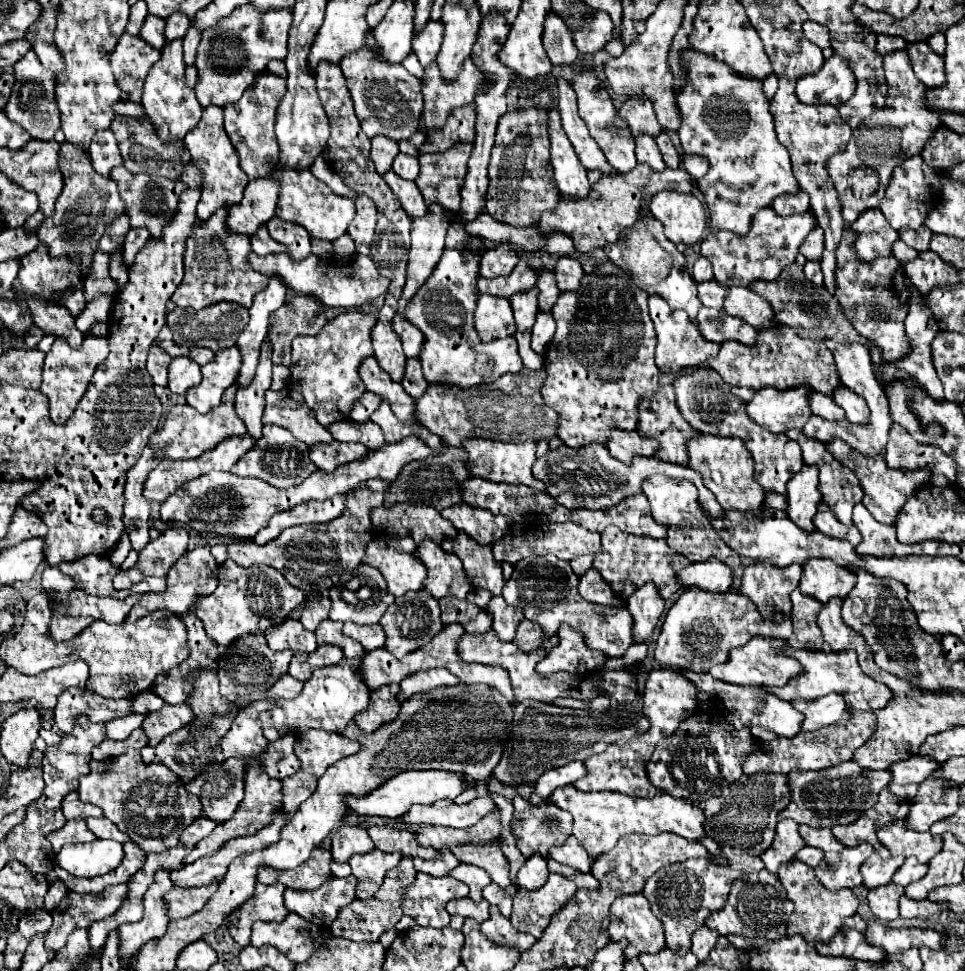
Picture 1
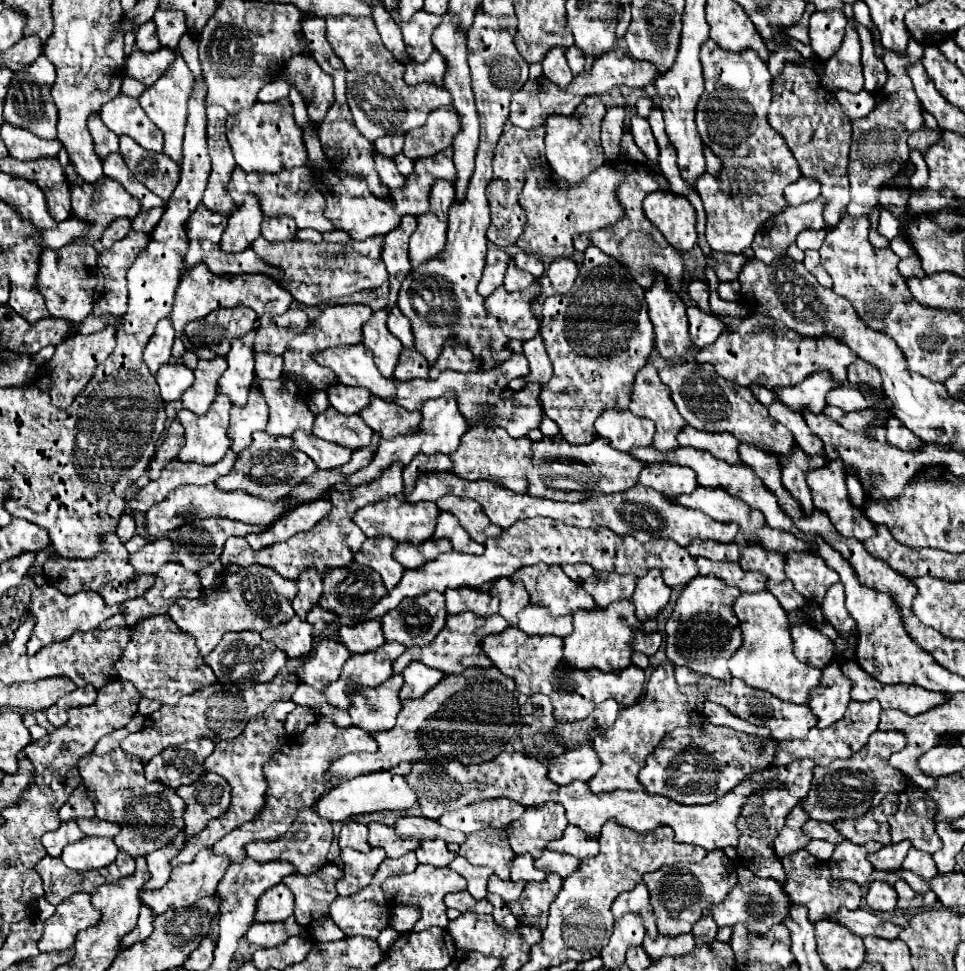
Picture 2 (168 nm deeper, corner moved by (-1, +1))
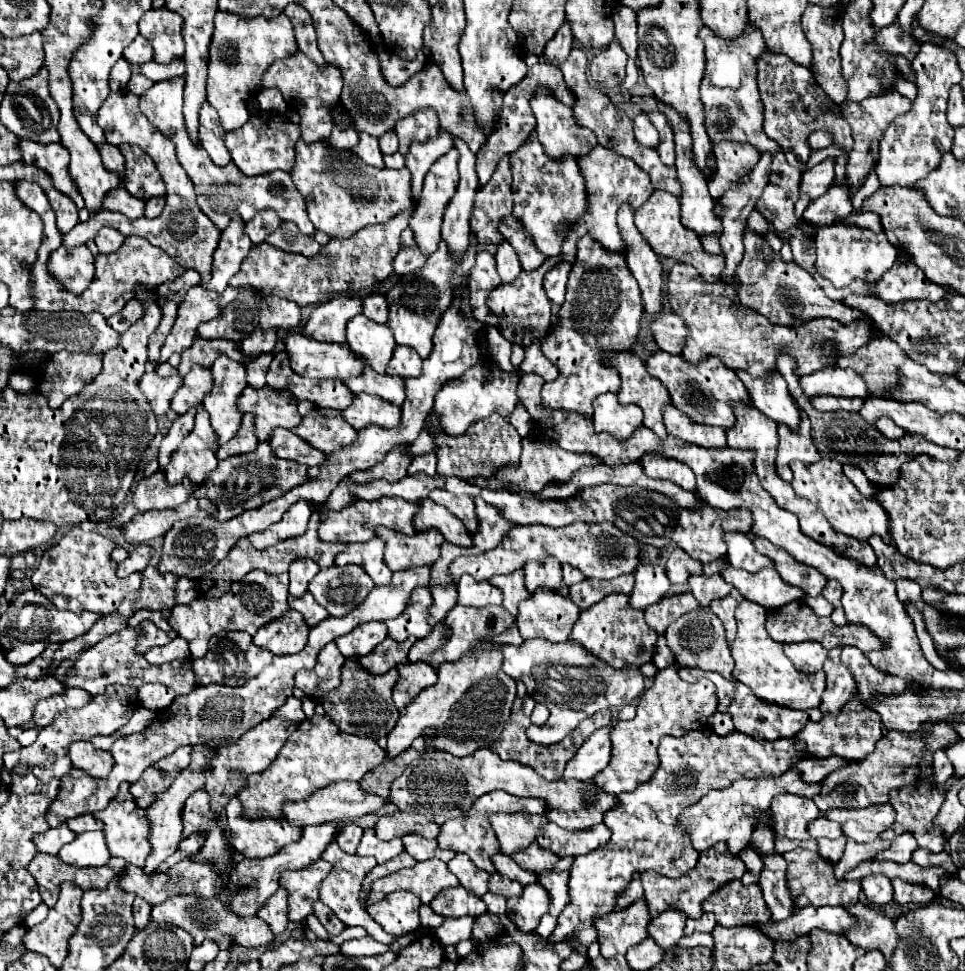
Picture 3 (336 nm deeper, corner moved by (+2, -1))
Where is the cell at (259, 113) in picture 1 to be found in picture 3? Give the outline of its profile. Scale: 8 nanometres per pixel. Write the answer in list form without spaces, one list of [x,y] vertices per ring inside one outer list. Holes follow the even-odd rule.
[[[255,113],[251,115],[249,123],[245,127],[225,135],[225,145],[233,157],[233,163],[245,173],[245,175],[265,175],[271,171],[291,171],[295,165],[295,143],[299,139],[301,131],[295,123],[291,123],[287,117],[279,113]]]

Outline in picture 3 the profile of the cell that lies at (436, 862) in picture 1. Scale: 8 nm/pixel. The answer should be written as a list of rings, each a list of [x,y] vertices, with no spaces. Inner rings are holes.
[[[405,835],[403,837],[403,845],[405,845],[405,851],[415,857],[417,861],[427,861],[427,859],[441,859],[441,861],[451,861],[455,857],[453,851],[445,851],[445,849],[439,849],[437,847],[437,841],[435,839],[423,839],[421,835]]]

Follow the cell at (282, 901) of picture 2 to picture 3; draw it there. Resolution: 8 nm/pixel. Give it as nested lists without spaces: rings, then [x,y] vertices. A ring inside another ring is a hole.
[[[279,887],[277,893],[265,901],[265,905],[257,911],[257,917],[261,917],[269,925],[269,929],[275,937],[279,937],[287,929],[289,919],[287,919],[287,891],[285,891],[285,887]]]

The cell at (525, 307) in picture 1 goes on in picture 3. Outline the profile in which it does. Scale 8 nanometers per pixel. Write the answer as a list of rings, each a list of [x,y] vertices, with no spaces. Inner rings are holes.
[[[507,241],[497,245],[495,259],[497,259],[497,271],[499,271],[503,283],[517,279],[517,275],[521,273],[521,263],[517,259],[517,253],[513,251],[513,247]]]

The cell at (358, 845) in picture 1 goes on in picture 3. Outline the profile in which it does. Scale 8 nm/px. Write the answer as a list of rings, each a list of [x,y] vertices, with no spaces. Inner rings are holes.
[[[347,823],[335,837],[335,841],[339,843],[339,847],[345,851],[345,853],[355,853],[357,849],[357,843],[361,841],[361,835],[363,835],[363,829],[355,823]]]

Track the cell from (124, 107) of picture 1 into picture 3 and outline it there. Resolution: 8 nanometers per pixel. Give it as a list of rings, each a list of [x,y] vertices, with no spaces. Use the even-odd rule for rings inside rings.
[[[129,91],[111,93],[109,99],[105,99],[105,103],[97,115],[97,123],[105,131],[105,139],[111,145],[123,145],[129,141],[129,143],[143,147],[143,151],[149,153],[151,159],[155,159],[155,165],[157,165],[161,177],[165,179],[167,205],[159,217],[155,217],[155,219],[141,217],[135,221],[125,219],[125,215],[121,215],[121,213],[101,211],[97,215],[91,215],[87,223],[77,223],[77,227],[73,227],[73,231],[63,235],[63,245],[65,247],[85,245],[89,239],[95,239],[95,235],[99,233],[101,227],[113,227],[113,229],[121,231],[121,235],[125,235],[125,237],[137,235],[137,237],[149,239],[149,243],[153,243],[155,247],[169,253],[173,259],[177,259],[177,263],[181,263],[187,269],[195,269],[201,273],[203,279],[209,279],[211,259],[213,259],[213,253],[215,253],[217,241],[219,241],[219,229],[213,227],[211,219],[205,219],[205,213],[197,207],[195,195],[193,195],[193,183],[189,183],[189,175],[185,175],[185,169],[177,161],[173,141],[165,139],[165,135],[161,135],[161,131],[157,131],[147,121],[147,117],[139,109],[139,97]]]

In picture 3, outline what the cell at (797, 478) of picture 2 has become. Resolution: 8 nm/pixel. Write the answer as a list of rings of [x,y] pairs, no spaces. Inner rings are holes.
[[[797,405],[799,413],[801,413],[801,421],[799,421],[799,429],[797,431],[789,431],[789,427],[785,427],[783,423],[779,423],[779,445],[777,445],[777,473],[781,475],[781,479],[791,481],[793,473],[789,471],[789,461],[799,459],[799,461],[817,461],[821,459],[821,455],[815,451],[813,439],[811,439],[811,425],[809,419],[805,415],[805,411]]]

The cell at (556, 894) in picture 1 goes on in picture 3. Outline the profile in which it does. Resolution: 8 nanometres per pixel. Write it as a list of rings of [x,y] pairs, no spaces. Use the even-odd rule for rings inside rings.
[[[525,885],[521,897],[509,897],[507,899],[507,917],[517,925],[517,929],[531,933],[541,915],[549,909],[549,893],[543,887]]]

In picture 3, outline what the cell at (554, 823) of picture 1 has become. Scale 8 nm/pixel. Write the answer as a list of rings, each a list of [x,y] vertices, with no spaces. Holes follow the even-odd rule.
[[[489,815],[489,823],[499,839],[501,853],[511,855],[535,841],[537,831],[549,823],[545,815]]]

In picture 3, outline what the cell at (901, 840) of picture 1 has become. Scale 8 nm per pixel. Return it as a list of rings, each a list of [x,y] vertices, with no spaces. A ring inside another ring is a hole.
[[[917,779],[917,781],[909,783],[909,785],[903,785],[903,787],[899,787],[899,789],[893,789],[893,791],[889,793],[889,803],[893,805],[897,817],[895,817],[895,823],[893,823],[885,833],[879,835],[881,839],[889,839],[889,841],[891,841],[891,839],[895,839],[897,835],[909,831],[911,835],[915,835],[919,847],[925,847],[925,849],[929,849],[931,853],[941,853],[941,851],[945,849],[943,831],[933,825],[933,819],[935,819],[935,815],[937,815],[941,803],[943,803],[943,793],[941,793],[939,789],[935,789],[935,787],[933,787],[929,781],[925,781],[925,779]]]

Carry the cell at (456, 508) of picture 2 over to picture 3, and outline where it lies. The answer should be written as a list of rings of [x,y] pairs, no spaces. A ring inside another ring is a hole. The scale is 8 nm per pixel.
[[[435,489],[429,493],[429,499],[435,501],[437,505],[443,505],[445,509],[449,509],[457,519],[461,519],[465,523],[465,527],[469,531],[473,531],[473,527],[477,527],[477,517],[475,517],[475,507],[473,507],[471,497],[457,497],[445,489]]]

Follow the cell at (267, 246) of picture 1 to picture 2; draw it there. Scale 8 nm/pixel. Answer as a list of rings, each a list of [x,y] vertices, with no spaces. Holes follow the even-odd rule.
[[[258,237],[252,249],[270,265],[284,269],[282,285],[290,289],[292,297],[304,305],[322,305],[334,299],[348,297],[356,291],[376,289],[388,281],[388,271],[380,261],[382,237],[348,243],[310,243],[310,241],[278,241],[270,243]]]

